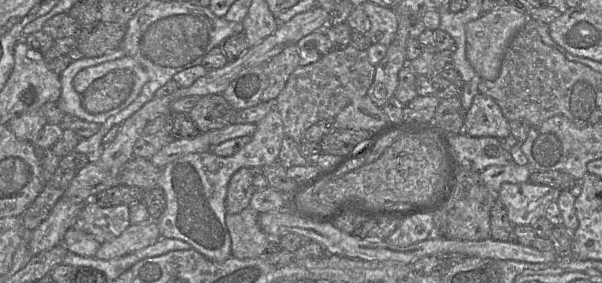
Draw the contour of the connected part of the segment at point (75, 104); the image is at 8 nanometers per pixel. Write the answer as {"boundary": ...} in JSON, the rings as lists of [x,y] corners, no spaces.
{"boundary":[[[118,47],[117,49],[110,51],[103,56],[92,58],[84,57],[82,59],[71,62],[68,67],[60,74],[61,93],[60,98],[57,101],[64,113],[71,114],[82,120],[94,122],[97,124],[113,116],[115,111],[119,110],[125,102],[121,103],[118,107],[104,113],[89,113],[82,105],[81,95],[74,89],[73,80],[81,70],[87,67],[113,61],[125,55],[126,54],[122,47]]]}

